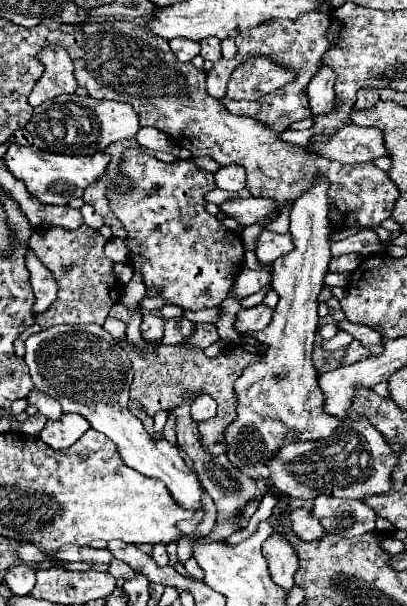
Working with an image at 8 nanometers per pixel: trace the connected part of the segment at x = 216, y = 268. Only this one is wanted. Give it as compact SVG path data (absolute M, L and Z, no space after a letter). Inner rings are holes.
M129 148L123 152L119 172L131 180L131 188L107 188L107 196L113 196L111 212L123 222L129 232L125 244L131 252L129 264L133 266L133 270L143 274L145 286L157 288L159 296L167 298L175 306L181 306L185 310L217 308L233 288L233 280L243 268L243 240L237 232L227 230L223 222L217 216L209 214L203 206L205 194L215 188L213 174L197 168L193 160L175 160L173 164L165 164L139 148ZM137 256L141 256L143 262L135 262Z

